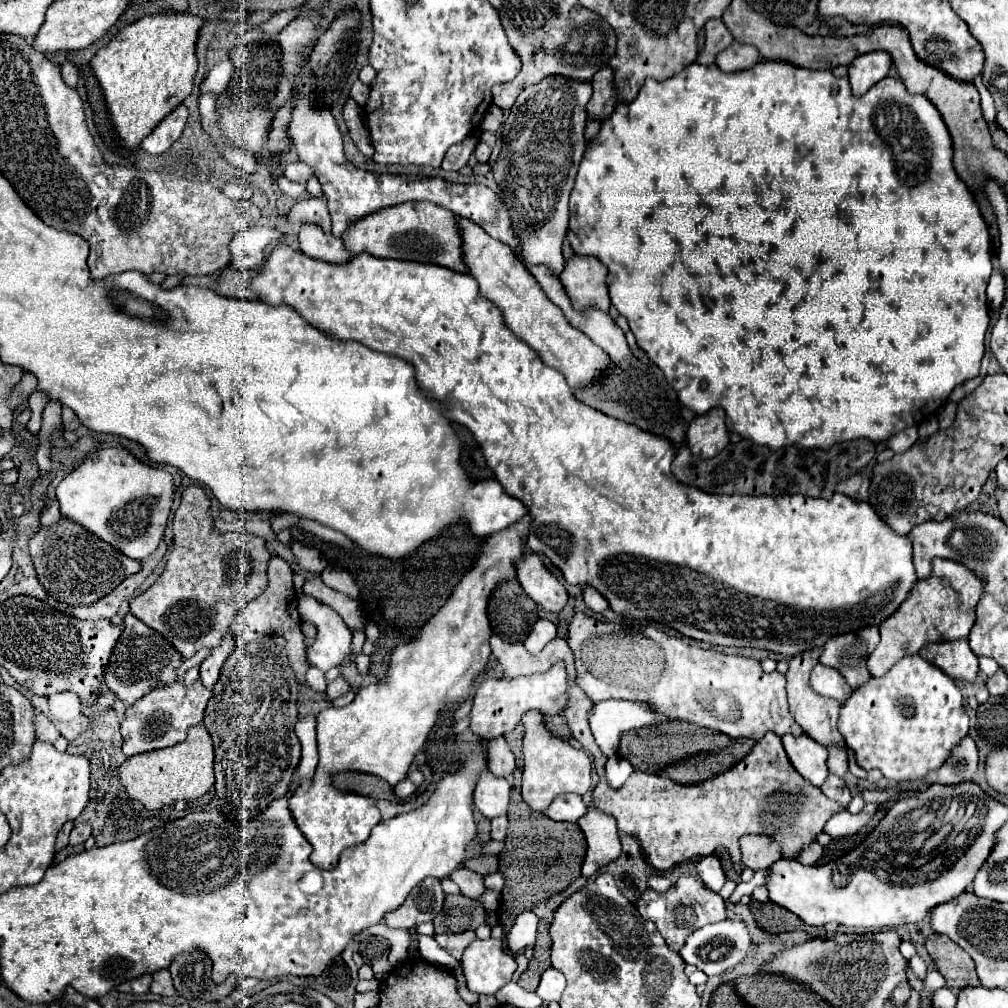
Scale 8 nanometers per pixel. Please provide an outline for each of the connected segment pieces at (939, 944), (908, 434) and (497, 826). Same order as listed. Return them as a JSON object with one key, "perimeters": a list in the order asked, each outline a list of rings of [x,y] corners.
{"perimeters":[[[[932,933],[926,939],[926,951],[934,959],[938,971],[942,973],[942,977],[946,979],[946,985],[950,989],[960,991],[964,987],[980,985],[976,971],[974,971],[976,969],[974,961],[968,957],[968,953],[964,949],[960,949],[948,937]]],[[[906,427],[906,429],[902,429],[900,433],[892,435],[892,437],[888,439],[886,447],[892,449],[894,453],[902,453],[902,451],[906,451],[916,439],[918,439],[918,429],[916,429],[916,427]]],[[[496,817],[492,821],[492,839],[494,841],[504,841],[506,837],[506,827],[508,827],[508,819],[506,817]]]]}

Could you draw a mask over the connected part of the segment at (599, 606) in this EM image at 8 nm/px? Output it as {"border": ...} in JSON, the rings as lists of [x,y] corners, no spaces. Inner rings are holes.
{"border":[[[586,587],[584,593],[582,593],[582,597],[584,597],[584,603],[586,603],[594,613],[602,613],[602,611],[608,609],[608,601],[606,601],[596,589],[592,589],[592,587]]]}

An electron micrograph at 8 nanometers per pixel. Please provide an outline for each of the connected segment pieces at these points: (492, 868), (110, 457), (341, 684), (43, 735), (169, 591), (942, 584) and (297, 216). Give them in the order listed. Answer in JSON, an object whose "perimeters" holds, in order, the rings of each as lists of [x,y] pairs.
{"perimeters":[[[[478,855],[474,859],[468,859],[466,867],[480,875],[490,875],[490,873],[498,871],[498,857],[496,855]]],[[[112,447],[112,449],[98,449],[96,453],[84,457],[84,461],[60,481],[60,485],[56,487],[56,499],[60,503],[60,513],[64,519],[80,523],[84,529],[88,529],[88,533],[106,541],[126,557],[142,561],[158,547],[164,535],[174,499],[174,483],[168,471],[144,465],[138,459],[134,459],[134,455],[128,453],[126,449]]],[[[340,675],[338,679],[334,679],[334,681],[330,681],[328,683],[328,691],[326,691],[326,699],[336,699],[336,697],[340,697],[340,695],[344,695],[346,691],[350,691],[350,683]]],[[[36,713],[36,737],[40,741],[48,741],[48,743],[56,743],[56,739],[60,737],[58,729],[50,723],[50,719],[42,713]]],[[[200,485],[182,491],[172,525],[174,549],[166,569],[148,591],[130,601],[130,613],[172,641],[184,659],[190,659],[202,647],[220,645],[240,609],[266,589],[266,569],[272,555],[264,541],[252,533],[212,531],[210,501]]],[[[934,559],[932,565],[938,569],[934,571],[936,575],[918,581],[912,587],[912,593],[908,593],[904,605],[900,605],[892,617],[880,623],[882,639],[876,651],[868,657],[868,669],[872,677],[884,677],[884,673],[888,673],[896,661],[918,653],[918,649],[922,649],[926,643],[958,641],[968,637],[974,625],[974,609],[984,593],[984,579],[978,577],[978,573],[972,573],[972,569],[966,565],[950,559]]],[[[324,193],[318,195],[318,197],[310,197],[310,199],[298,201],[290,209],[288,219],[296,221],[296,223],[316,223],[324,231],[332,229],[332,225],[330,225],[332,219],[330,219],[330,213],[328,213],[328,203],[324,199]]]]}

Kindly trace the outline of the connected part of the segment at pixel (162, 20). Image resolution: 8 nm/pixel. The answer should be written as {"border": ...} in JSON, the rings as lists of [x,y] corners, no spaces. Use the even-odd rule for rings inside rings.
{"border":[[[158,13],[124,27],[102,47],[90,67],[104,93],[114,133],[124,147],[132,149],[148,137],[192,91],[198,69],[194,47],[202,19],[188,13]]]}

